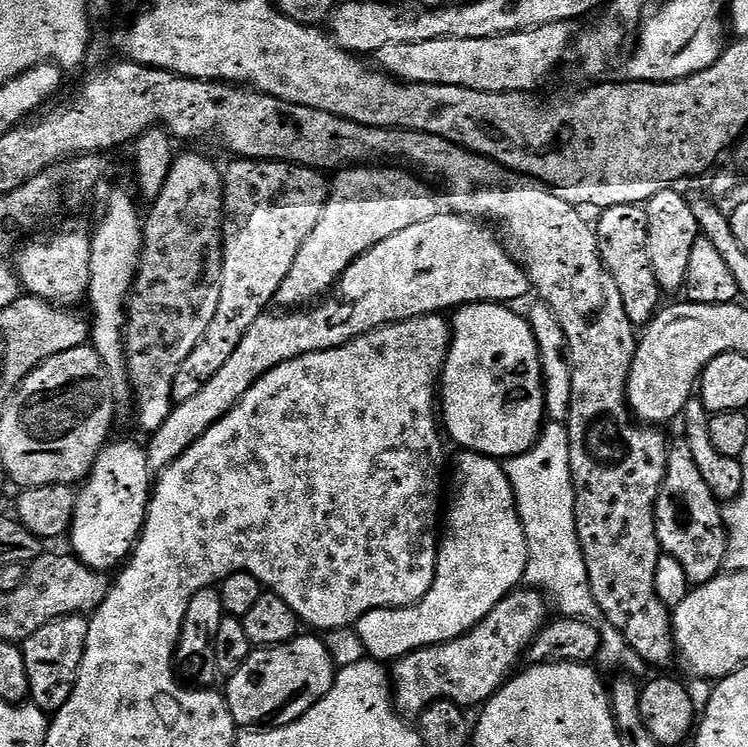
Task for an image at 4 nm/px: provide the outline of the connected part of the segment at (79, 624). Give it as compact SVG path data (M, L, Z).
M87 615L63 616L54 622L42 626L42 630L34 630L30 638L22 642L26 658L26 678L30 678L28 695L31 703L46 714L55 714L66 706L66 698L74 694L74 686L78 682L78 670L82 666L82 654L86 650L86 634L88 633Z

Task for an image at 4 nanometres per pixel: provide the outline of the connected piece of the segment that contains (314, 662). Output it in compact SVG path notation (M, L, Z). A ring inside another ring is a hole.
M297 634L290 642L273 648L256 648L250 658L238 666L236 673L227 677L228 709L241 729L281 728L293 724L332 688L338 664L332 661L319 635L304 635Z

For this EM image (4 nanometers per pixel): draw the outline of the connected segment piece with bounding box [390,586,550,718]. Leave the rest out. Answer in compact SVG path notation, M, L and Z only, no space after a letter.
M527 586L511 592L478 626L471 628L466 634L454 638L445 644L435 644L429 648L423 648L417 652L411 652L395 661L390 668L390 684L394 689L394 703L397 712L405 718L419 717L436 700L453 700L455 704L469 706L468 704L483 705L502 685L513 675L516 663L527 653L528 647L534 642L534 638L543 630L550 619L550 604L539 591Z

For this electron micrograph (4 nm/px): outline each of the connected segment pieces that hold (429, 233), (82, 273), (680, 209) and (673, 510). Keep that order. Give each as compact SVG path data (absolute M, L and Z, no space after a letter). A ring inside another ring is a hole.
M455 210L447 211L437 211L434 218L426 218L426 222L417 222L415 226L409 226L398 234L390 234L390 238L378 242L378 246L366 250L366 254L359 256L341 274L340 281L327 298L299 310L277 311L277 316L259 316L254 326L246 330L242 342L238 342L238 350L230 354L230 359L224 363L222 370L218 370L218 374L214 374L214 378L210 378L210 382L206 382L206 386L202 386L202 390L194 394L194 398L186 398L186 402L176 404L170 418L166 418L158 431L151 433L149 440L152 441L146 444L149 468L163 470L182 458L182 454L186 454L186 450L190 450L190 446L194 446L194 442L198 442L198 438L202 438L202 434L210 430L210 426L214 426L223 416L230 414L234 406L238 406L238 402L246 394L246 390L254 386L254 382L258 382L282 362L293 360L302 354L337 348L387 324L397 324L419 316L444 314L449 310L463 308L466 304L511 305L516 302L512 300L520 300L530 292L524 265L508 253L501 237L484 225L487 223Z
M56 232L53 236L36 236L14 260L23 291L69 310L85 303L90 286L90 250L92 237L84 232Z
M669 186L658 190L648 199L646 218L650 222L650 239L646 246L650 250L650 262L654 266L654 278L658 278L661 293L680 292L686 282L686 269L690 266L690 250L694 250L694 242L701 239L700 226L690 208L683 191L675 192Z
M673 443L668 449L666 474L656 499L656 537L663 555L678 558L689 585L710 582L724 568L728 534L721 509L721 501L706 486L698 465L690 458L690 446Z

